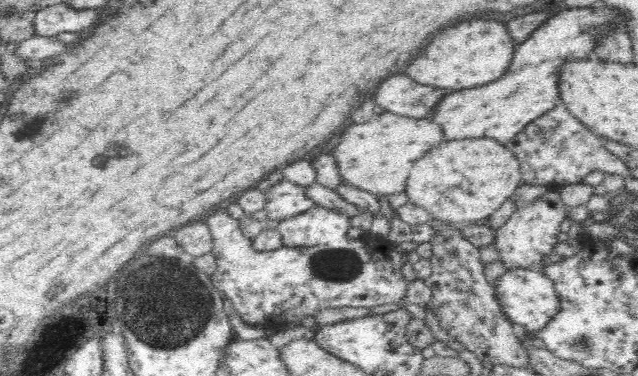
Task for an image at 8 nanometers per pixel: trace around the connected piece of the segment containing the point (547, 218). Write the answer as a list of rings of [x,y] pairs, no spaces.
[[[557,190],[545,193],[537,201],[518,207],[507,222],[494,230],[494,245],[499,250],[503,265],[508,270],[513,267],[531,269],[533,265],[539,265],[545,255],[551,255],[553,247],[559,243],[557,235],[560,233],[561,223],[567,218],[567,208]]]

